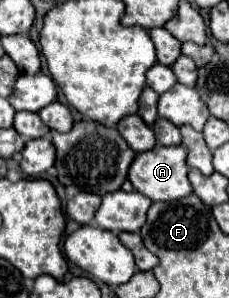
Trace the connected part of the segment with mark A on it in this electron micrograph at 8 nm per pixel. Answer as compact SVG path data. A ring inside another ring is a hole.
M156 145L154 149L146 153L138 153L130 171L128 179L134 185L136 191L142 195L150 197L152 201L172 201L172 199L182 199L184 195L192 193L190 181L188 181L188 165L186 165L186 147L176 145L176 147L166 147L166 145Z

